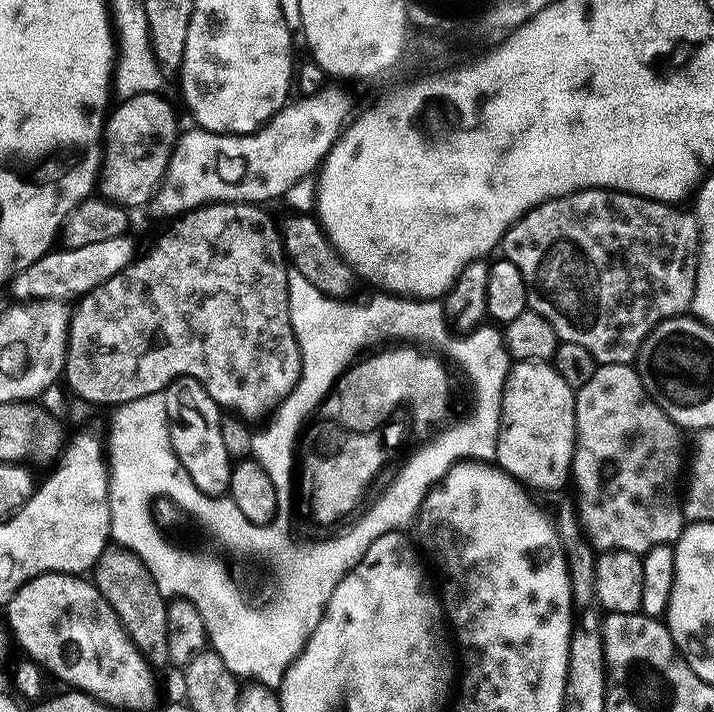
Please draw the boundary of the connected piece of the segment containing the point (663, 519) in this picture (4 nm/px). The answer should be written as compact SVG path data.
M602 364L599 365L594 374L594 378L590 378L590 382L586 382L586 386L575 389L576 393L576 449L572 455L572 474L571 479L576 480L576 490L580 494L578 499L578 511L580 513L580 524L584 527L585 535L592 543L593 549L597 553L617 552L618 550L626 550L627 552L635 552L643 554L651 552L654 548L663 548L665 546L675 545L680 539L680 535L686 527L686 519L684 516L684 505L682 503L682 492L676 489L676 483L680 480L680 471L685 471L686 456L684 460L684 444L680 441L682 435L681 429L675 422L665 414L654 401L648 396L648 391L642 386L640 381L640 373L632 364Z

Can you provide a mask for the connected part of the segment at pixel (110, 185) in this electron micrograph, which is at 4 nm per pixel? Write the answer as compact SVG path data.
M139 92L137 96L129 96L119 101L120 105L111 109L104 127L102 141L102 165L98 177L98 188L103 199L114 204L123 204L129 210L135 210L149 203L159 191L167 174L168 163L178 139L176 128L176 112L168 100L163 100L160 92Z

